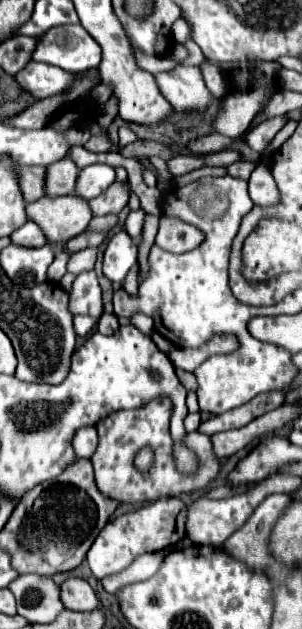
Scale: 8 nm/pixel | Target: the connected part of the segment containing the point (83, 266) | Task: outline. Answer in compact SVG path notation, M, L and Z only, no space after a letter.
M84 248L84 250L74 252L68 262L68 272L76 274L76 272L92 270L96 264L96 254L98 254L98 248Z

